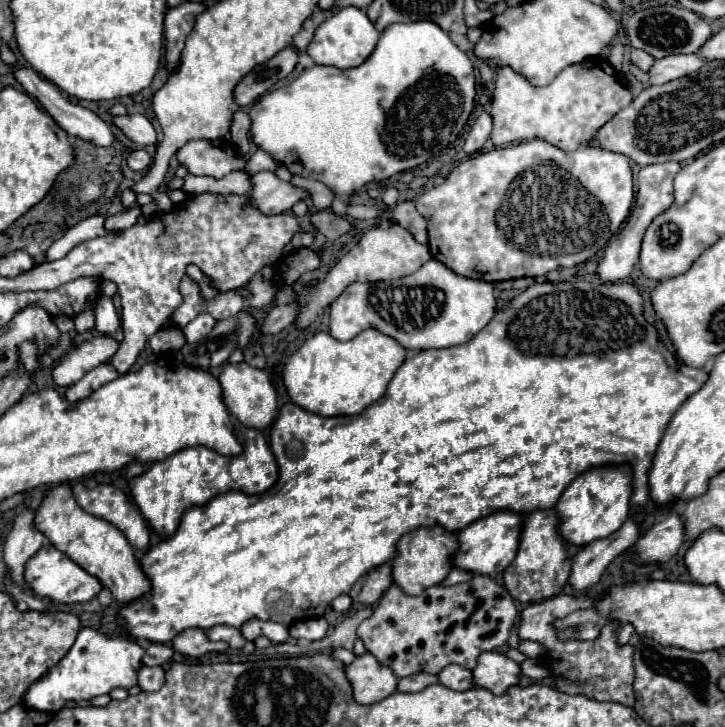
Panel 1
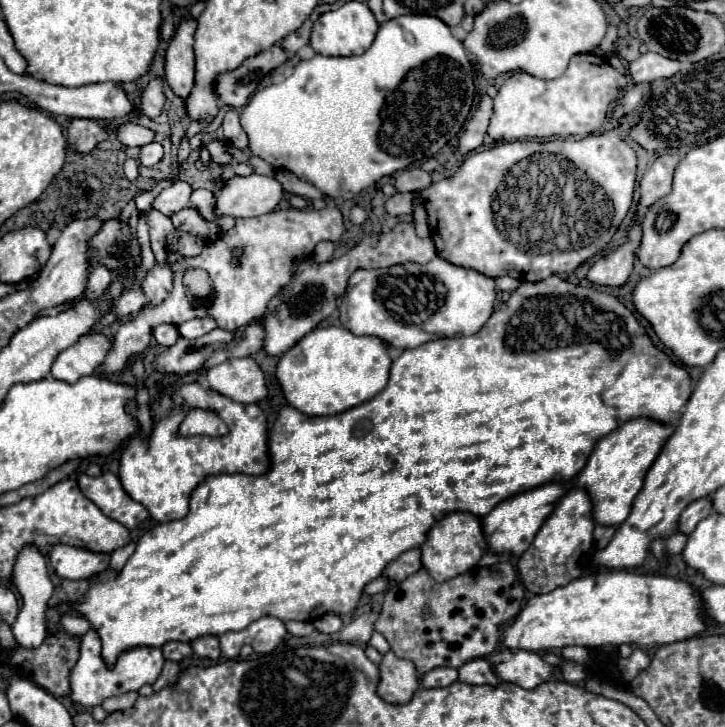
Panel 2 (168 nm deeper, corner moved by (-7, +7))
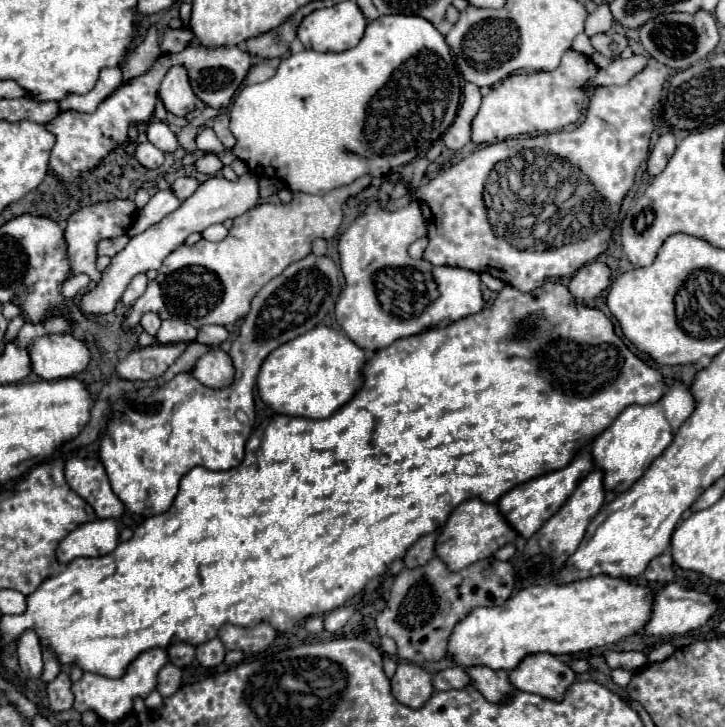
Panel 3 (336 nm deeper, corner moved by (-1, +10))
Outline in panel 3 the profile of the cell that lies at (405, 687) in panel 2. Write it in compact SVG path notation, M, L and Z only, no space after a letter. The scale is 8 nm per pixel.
M398 664L398 670L390 682L394 698L400 704L410 706L414 710L422 708L428 702L428 698L434 694L432 674L428 674L420 666Z

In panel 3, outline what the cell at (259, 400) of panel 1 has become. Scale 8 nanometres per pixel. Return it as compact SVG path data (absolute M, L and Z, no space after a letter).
M214 346L196 360L192 376L208 388L224 388L234 378L234 366L230 364L230 356L220 346Z

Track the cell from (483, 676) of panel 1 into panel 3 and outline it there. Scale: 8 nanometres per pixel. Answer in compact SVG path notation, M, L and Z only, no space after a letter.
M552 654L528 656L510 672L510 682L516 686L516 690L532 692L554 702L562 702L574 680L576 674L572 676L572 668Z

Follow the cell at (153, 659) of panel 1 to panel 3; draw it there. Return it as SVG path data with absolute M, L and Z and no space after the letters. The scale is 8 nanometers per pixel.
M186 642L174 644L168 648L168 658L172 664L178 664L178 668L186 668L194 660L194 650L196 648L192 644L186 644Z

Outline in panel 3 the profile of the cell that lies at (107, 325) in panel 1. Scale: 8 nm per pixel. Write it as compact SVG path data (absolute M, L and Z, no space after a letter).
M138 274L138 276L134 276L134 278L130 280L126 292L122 294L122 302L124 302L124 306L132 306L134 300L136 300L138 296L142 296L142 292L146 290L146 286L148 286L148 278L146 278L146 274Z

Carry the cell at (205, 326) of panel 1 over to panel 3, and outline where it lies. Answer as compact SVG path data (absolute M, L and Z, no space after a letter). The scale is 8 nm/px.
M162 320L162 326L156 332L156 340L160 344L194 342L194 338L196 338L196 328L182 320Z

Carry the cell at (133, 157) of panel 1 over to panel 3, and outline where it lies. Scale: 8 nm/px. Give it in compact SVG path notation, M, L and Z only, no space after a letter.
M142 142L136 148L136 160L148 170L156 170L156 168L160 168L164 164L164 152L160 152L150 142Z

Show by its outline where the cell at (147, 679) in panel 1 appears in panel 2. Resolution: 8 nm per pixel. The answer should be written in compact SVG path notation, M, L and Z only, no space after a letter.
M166 661L164 663L164 667L162 667L162 673L160 673L160 677L154 681L154 691L160 691L164 685L168 685L168 683L172 683L172 681L176 681L176 675L178 675L178 671L180 671L180 665L178 663L174 663L174 661Z

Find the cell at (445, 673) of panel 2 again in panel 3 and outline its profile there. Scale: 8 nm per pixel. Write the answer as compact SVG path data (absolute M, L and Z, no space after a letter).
M452 666L434 676L434 688L436 690L462 690L470 684L470 676L464 668Z

